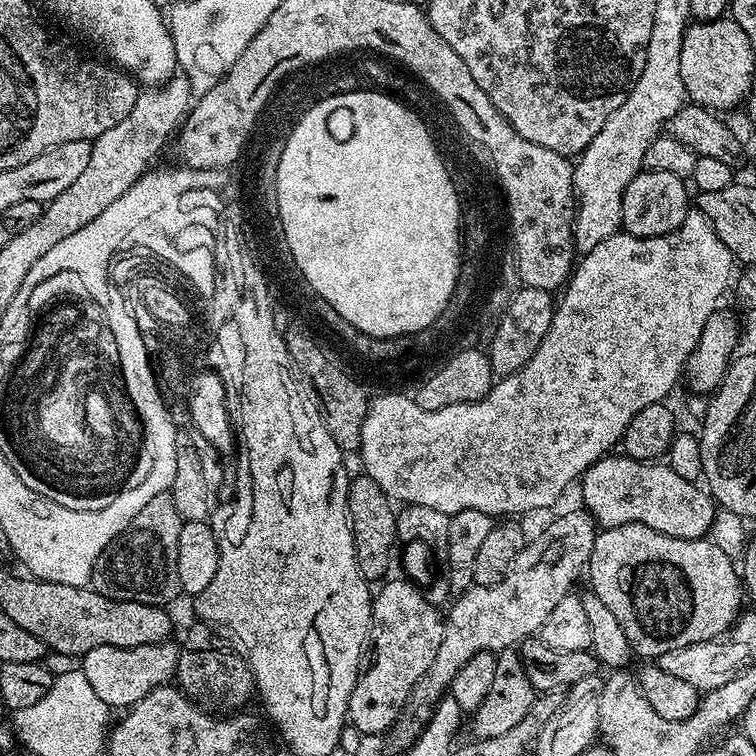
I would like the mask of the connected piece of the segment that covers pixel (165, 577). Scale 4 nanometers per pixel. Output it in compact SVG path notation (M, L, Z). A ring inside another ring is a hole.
M171 491L162 494L154 494L146 506L142 506L141 512L126 526L123 532L109 542L106 550L96 560L92 567L91 587L98 594L106 598L114 598L122 602L142 602L143 604L159 604L161 606L171 605L171 600L182 596L180 579L178 578L178 534L182 534L182 526L185 520L178 514L174 506L174 498Z

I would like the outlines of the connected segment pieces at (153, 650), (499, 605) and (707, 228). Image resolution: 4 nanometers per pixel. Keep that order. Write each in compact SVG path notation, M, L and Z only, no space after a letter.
M172 642L123 648L122 646L94 646L82 658L82 669L91 688L109 709L127 710L137 704L150 690L163 688L175 677L180 648Z
M577 506L573 512L564 512L544 533L541 534L537 540L529 539L525 543L524 548L518 554L518 558L514 558L514 562L510 566L510 570L502 578L502 582L497 584L476 584L475 586L468 589L467 592L461 592L455 597L456 601L452 604L452 609L446 612L444 616L444 633L442 634L442 646L438 646L438 655L434 658L434 662L430 666L430 670L426 670L426 674L422 674L422 678L417 684L412 685L412 699L411 703L415 704L429 704L429 706L435 706L444 699L446 693L451 689L456 672L462 670L462 666L466 662L470 662L470 658L474 658L474 654L479 652L491 652L493 654L499 654L505 650L511 649L513 646L519 645L521 642L529 639L533 634L539 633L543 629L546 618L550 618L550 610L554 610L554 606L558 606L558 602L562 602L564 596L569 595L573 591L572 588L576 584L576 579L581 579L582 573L588 567L588 559L590 554L594 550L594 542L596 541L596 533L598 531L598 525L591 512L585 510L583 507Z
M699 210L689 211L688 217L683 220L679 228L675 228L674 231L668 232L664 236L630 236L627 234L617 234L606 238L602 242L598 242L598 246L594 246L594 250L589 252L584 252L581 255L581 260L579 257L578 263L575 265L574 271L566 285L563 289L562 295L564 297L561 300L558 300L558 303L555 305L552 321L550 322L550 330L542 338L542 342L536 348L536 353L526 362L520 371L512 372L509 376L497 379L495 383L491 385L488 396L482 398L480 401L474 401L470 404L456 404L448 405L445 408L438 409L437 412L431 412L430 410L423 409L422 406L416 404L415 399L411 395L403 396L400 392L388 392L385 396L380 396L371 401L368 405L368 413L364 416L364 421L362 422L362 430L360 431L360 443L358 445L358 453L360 452L360 460L364 463L364 468L362 468L363 475L374 478L376 485L388 496L388 499L393 502L399 502L401 505L407 506L409 504L417 504L418 506L430 506L430 510L438 510L442 514L446 514L449 518L454 514L458 514L462 510L482 510L483 512L488 513L489 516L493 518L516 518L516 515L519 512L536 512L539 508L548 508L568 487L575 485L577 481L583 477L584 472L591 464L597 464L603 456L609 455L613 451L612 448L621 443L624 439L624 431L626 426L630 422L630 418L634 418L634 414L638 414L638 410L646 410L646 406L651 404L659 404L661 402L667 401L669 398L668 395L672 392L672 387L676 383L681 383L682 373L685 371L688 359L692 357L692 351L696 349L696 343L698 338L702 334L702 330L706 326L706 322L712 317L712 313L717 311L718 305L716 304L720 300L720 295L724 292L724 287L729 287L730 281L733 279L734 271L732 272L732 264L734 265L734 257L730 254L730 250L726 250L726 246L718 238L718 234L714 229L712 229L712 223L706 217L704 217L703 212Z

